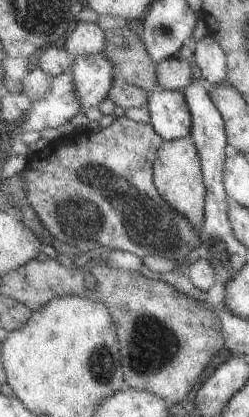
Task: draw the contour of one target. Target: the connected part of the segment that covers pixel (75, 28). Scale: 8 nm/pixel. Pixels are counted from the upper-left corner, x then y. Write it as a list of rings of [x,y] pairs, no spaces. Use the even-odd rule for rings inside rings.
[[[74,21],[64,43],[64,51],[72,58],[84,54],[97,54],[104,47],[104,32],[96,24]]]

